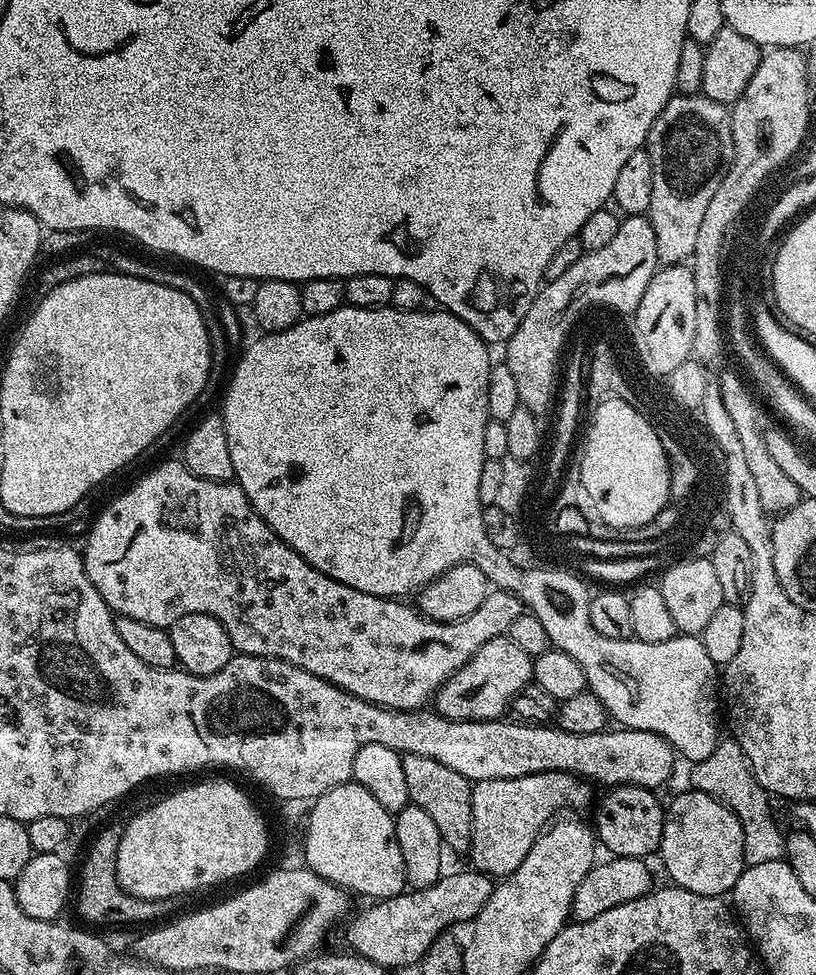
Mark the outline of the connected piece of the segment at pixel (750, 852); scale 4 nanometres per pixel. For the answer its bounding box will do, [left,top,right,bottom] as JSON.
[691,738,785,865]

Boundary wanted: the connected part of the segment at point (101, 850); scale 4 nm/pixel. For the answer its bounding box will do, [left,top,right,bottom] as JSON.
[74,822,177,926]

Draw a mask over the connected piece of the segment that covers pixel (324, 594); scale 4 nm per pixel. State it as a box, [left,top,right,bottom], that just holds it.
[82,459,526,712]

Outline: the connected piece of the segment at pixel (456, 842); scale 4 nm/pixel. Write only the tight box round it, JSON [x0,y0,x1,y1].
[402,754,472,853]

